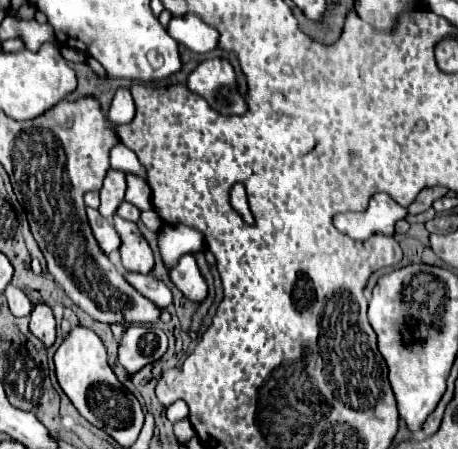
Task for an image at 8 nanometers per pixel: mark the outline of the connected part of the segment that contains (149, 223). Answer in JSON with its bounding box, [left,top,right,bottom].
[140,210,162,232]

